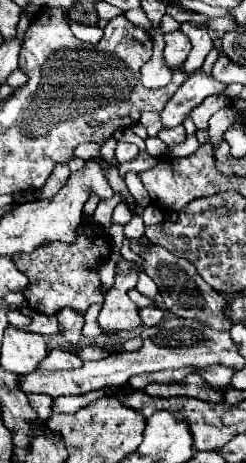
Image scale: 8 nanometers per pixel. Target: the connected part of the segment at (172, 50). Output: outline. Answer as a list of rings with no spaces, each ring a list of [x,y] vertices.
[[[181,30],[165,34],[165,60],[167,60],[167,66],[171,66],[171,68],[181,66],[187,58],[189,50],[191,50],[191,42],[189,42],[187,34],[183,34]]]

